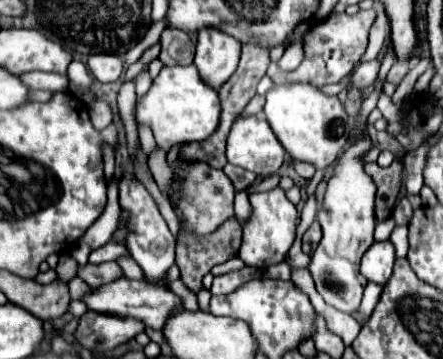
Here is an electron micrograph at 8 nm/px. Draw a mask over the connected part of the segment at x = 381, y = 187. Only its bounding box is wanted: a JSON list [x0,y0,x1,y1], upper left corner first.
[365,159,403,221]

